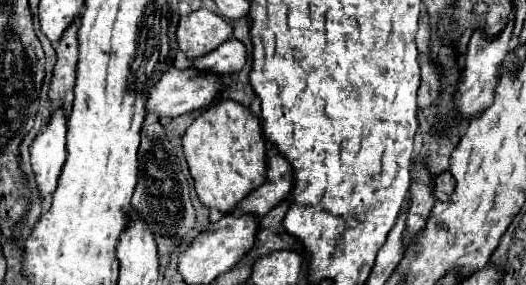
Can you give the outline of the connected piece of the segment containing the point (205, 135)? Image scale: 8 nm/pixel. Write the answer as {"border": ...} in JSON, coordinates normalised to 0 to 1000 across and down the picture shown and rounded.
{"border":[[[422,347],[395,375],[346,474],[346,530],[369,628],[373,684],[392,726],[433,747],[483,656],[506,628],[506,502],[498,481],[494,418],[464,368]]]}

